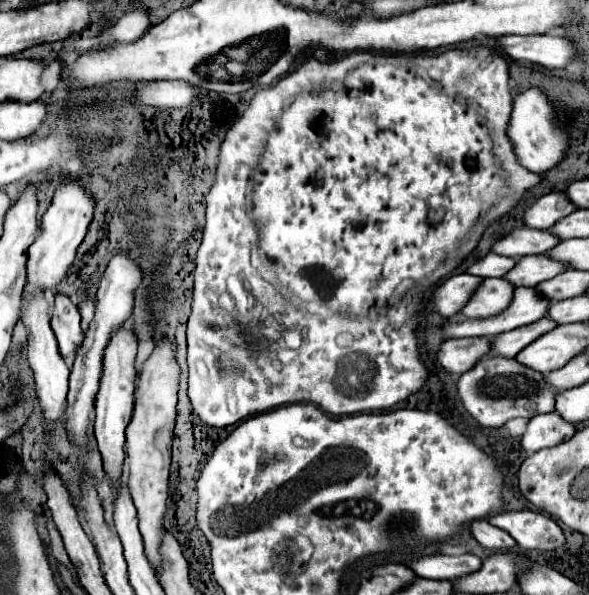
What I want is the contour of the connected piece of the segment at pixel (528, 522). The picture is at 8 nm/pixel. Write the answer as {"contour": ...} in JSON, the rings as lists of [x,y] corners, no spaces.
{"contour":[[[512,510],[500,512],[488,518],[492,526],[506,530],[522,550],[544,550],[558,548],[564,544],[564,534],[560,526],[544,512],[532,510]]]}

